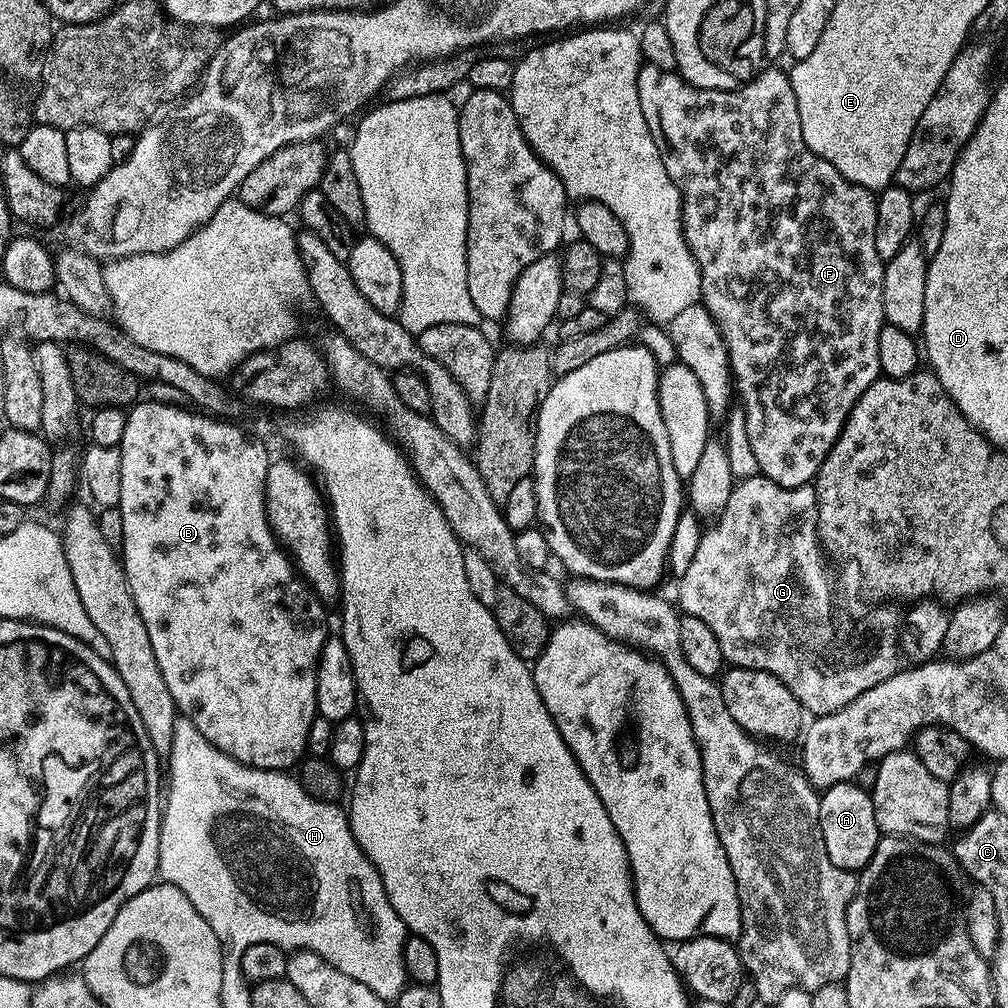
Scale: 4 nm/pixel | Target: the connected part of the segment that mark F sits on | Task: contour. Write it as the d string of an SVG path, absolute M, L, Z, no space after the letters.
M645 63L640 69L638 90L640 91L640 101L642 102L642 114L646 118L646 126L650 126L650 134L658 146L658 154L662 154L662 166L666 166L666 174L670 174L670 178L675 182L676 188L680 192L680 215L682 217L684 243L688 245L689 251L692 252L692 257L696 260L697 270L700 273L700 300L703 303L704 309L710 314L712 321L716 323L716 328L724 340L724 345L728 348L730 376L734 381L738 400L744 403L742 411L744 413L744 421L746 422L746 434L750 438L750 450L754 450L754 458L760 467L759 475L765 476L767 480L773 480L775 484L783 488L802 488L811 485L815 481L816 471L820 468L829 449L832 448L833 442L844 425L844 419L848 416L848 411L854 407L858 402L858 398L862 398L865 390L881 375L880 363L878 362L878 334L886 323L884 311L882 310L882 278L884 277L885 261L878 258L878 249L874 247L876 196L873 189L863 188L854 182L850 182L842 174L838 174L838 170L834 170L834 166L830 166L830 162L826 162L826 158L814 154L814 150L810 150L806 146L806 142L802 138L802 126L798 118L798 98L794 94L791 75L787 71L779 72L776 66L768 67L772 68L766 69L767 67L765 67L763 70L757 71L751 80L743 81L743 83L735 88L695 88L693 84L688 83L683 76L677 74L675 71L664 72L652 64Z

